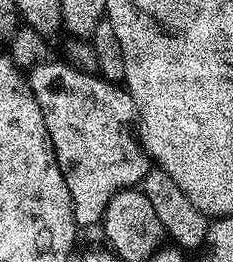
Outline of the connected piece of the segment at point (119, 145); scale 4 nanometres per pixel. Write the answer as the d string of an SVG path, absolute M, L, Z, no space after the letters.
M49 59L31 68L28 82L40 105L41 116L44 117L45 128L48 129L52 149L56 153L56 161L60 165L60 173L64 177L64 185L68 185L68 193L72 197L72 213L74 222L79 228L94 227L103 222L108 201L118 191L134 189L139 186L152 169L151 160L142 150L137 134L132 133L136 123L136 112L130 92L125 86L115 85L98 75L80 73L65 61L55 62Z

